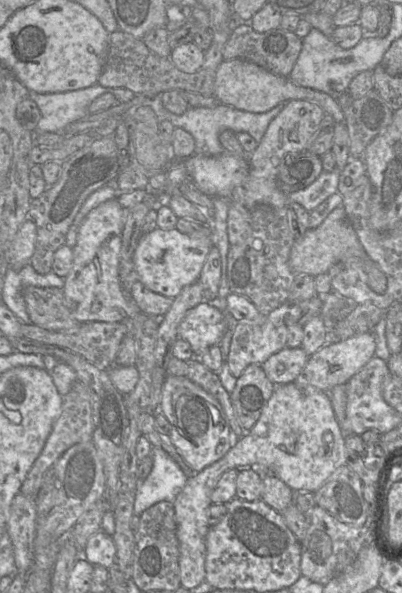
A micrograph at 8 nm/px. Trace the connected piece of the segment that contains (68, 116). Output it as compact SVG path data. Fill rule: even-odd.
M98 84L63 93L29 91L41 111L41 119L33 133L63 132L68 124L90 114L88 109L92 101L105 93L113 94L120 103L129 102L136 96L127 88L107 88Z

